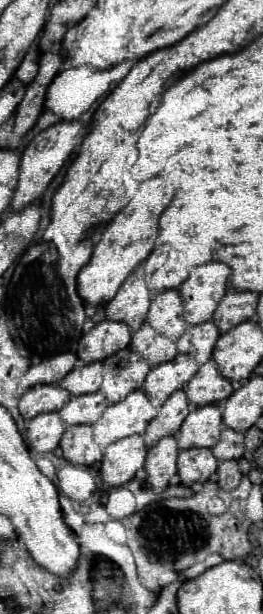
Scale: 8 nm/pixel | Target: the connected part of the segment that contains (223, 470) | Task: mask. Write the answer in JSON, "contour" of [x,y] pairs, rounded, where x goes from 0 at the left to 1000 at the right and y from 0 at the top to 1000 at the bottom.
{"contour":[[[905,748],[837,751],[829,770],[837,770],[837,793],[844,793],[844,796],[875,800],[875,796],[897,796],[897,793],[905,793],[913,777],[920,777],[920,764],[913,764]]]}

